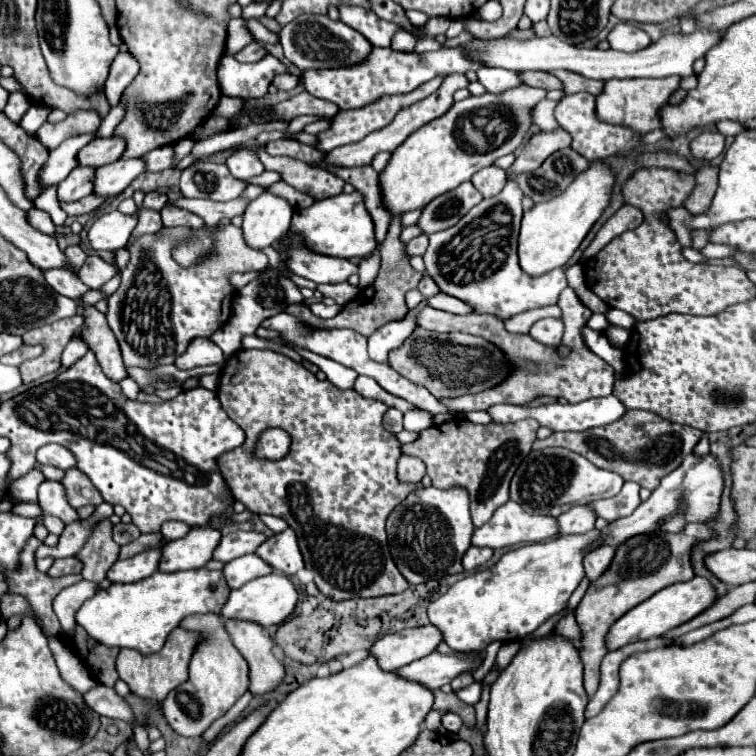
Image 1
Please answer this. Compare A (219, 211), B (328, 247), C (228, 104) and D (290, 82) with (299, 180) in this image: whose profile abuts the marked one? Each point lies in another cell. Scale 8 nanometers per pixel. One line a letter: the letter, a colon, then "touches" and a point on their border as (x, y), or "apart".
A: apart
B: touches (328, 197)
C: apart
D: apart

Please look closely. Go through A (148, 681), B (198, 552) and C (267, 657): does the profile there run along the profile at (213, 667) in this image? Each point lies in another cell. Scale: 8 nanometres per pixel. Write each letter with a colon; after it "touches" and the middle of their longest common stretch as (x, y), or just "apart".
A: touches (189, 661)
B: apart
C: touches (238, 651)

